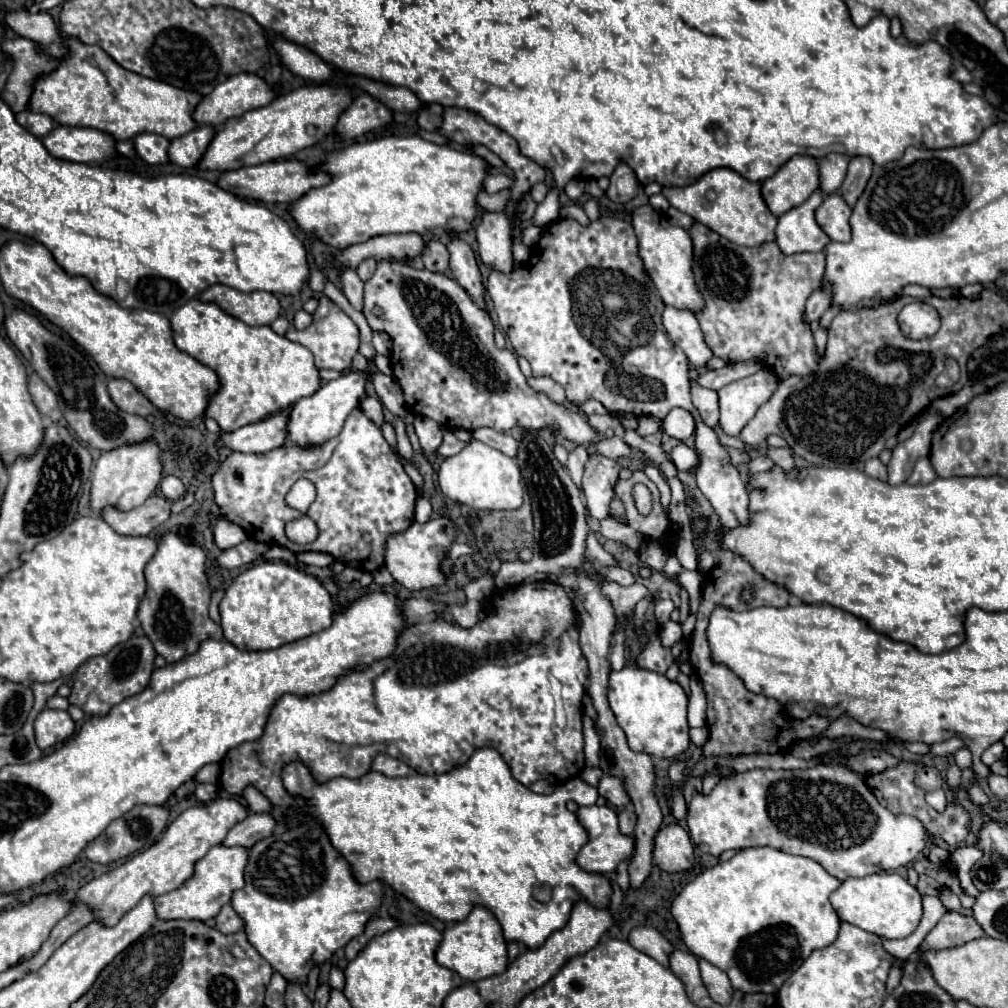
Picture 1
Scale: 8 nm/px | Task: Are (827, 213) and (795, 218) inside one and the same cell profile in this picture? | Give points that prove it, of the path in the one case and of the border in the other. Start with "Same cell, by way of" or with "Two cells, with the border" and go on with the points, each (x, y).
Two cells, with the border (825, 196), (824, 202), (816, 211), (815, 218), (818, 225), (822, 227), (831, 241)

